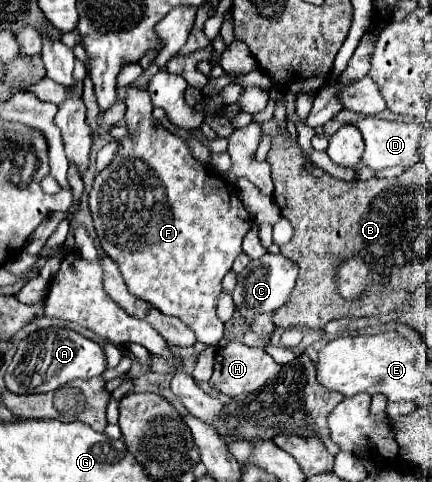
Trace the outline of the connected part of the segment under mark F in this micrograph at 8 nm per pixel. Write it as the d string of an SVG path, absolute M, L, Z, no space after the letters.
M129 88L125 104L127 100L129 108L125 122L133 136L119 142L113 162L95 176L89 194L89 206L101 248L119 266L133 296L147 300L167 316L183 320L195 332L199 342L217 346L223 338L223 322L215 312L221 280L243 252L241 242L253 224L251 216L223 176L211 174L191 156L189 146L167 128L153 126L154 107L145 90Z

